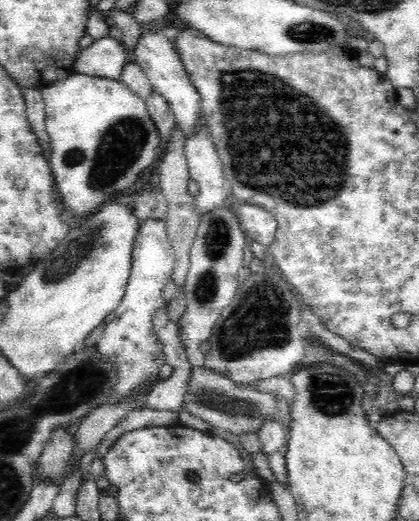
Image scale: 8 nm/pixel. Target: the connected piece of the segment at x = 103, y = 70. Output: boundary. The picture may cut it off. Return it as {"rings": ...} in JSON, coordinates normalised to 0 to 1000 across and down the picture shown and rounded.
{"rings":[[[253,67],[186,100],[174,132],[205,146],[289,154],[296,125],[310,115],[315,107],[289,81]]]}

